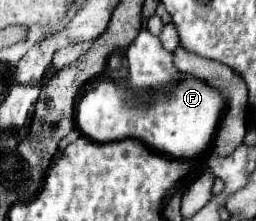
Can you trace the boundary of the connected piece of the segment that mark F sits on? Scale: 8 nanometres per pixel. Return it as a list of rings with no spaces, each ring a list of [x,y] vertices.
[[[143,28],[137,38],[131,42],[131,46],[126,49],[125,57],[129,62],[129,78],[123,84],[97,84],[93,90],[89,90],[79,106],[77,106],[77,128],[81,134],[97,144],[107,144],[107,142],[119,142],[125,138],[135,138],[143,142],[147,148],[151,148],[157,154],[191,162],[203,156],[209,148],[211,142],[215,140],[217,126],[223,120],[223,114],[227,110],[227,96],[221,88],[211,86],[205,78],[185,74],[181,72],[175,62],[173,62],[173,52],[167,52],[161,44],[161,38],[151,34],[147,28]]]

